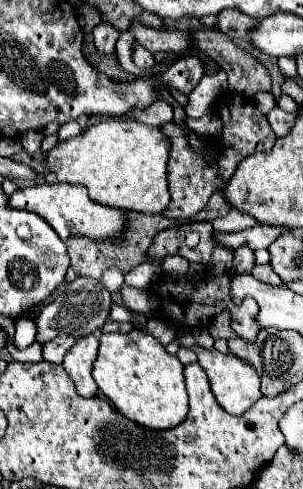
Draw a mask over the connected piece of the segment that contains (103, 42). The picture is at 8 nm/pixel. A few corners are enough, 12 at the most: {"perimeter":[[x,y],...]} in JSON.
{"perimeter":[[100,22],[94,28],[94,46],[112,54],[118,32]]}

